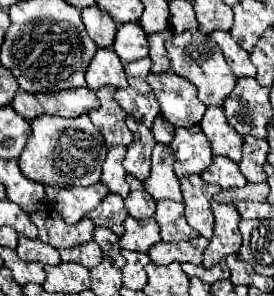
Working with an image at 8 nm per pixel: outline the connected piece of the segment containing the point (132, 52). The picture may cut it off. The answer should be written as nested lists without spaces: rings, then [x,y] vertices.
[[[127,22],[125,26],[119,26],[119,30],[115,34],[115,46],[113,48],[123,64],[145,58],[149,54],[147,34],[139,26],[139,22]]]

